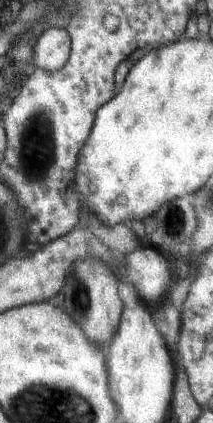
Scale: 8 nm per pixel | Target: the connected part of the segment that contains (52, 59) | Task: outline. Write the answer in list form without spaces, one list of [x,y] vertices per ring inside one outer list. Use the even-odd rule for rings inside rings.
[[[50,26],[42,31],[33,48],[34,67],[60,70],[71,56],[71,35],[64,27]]]

